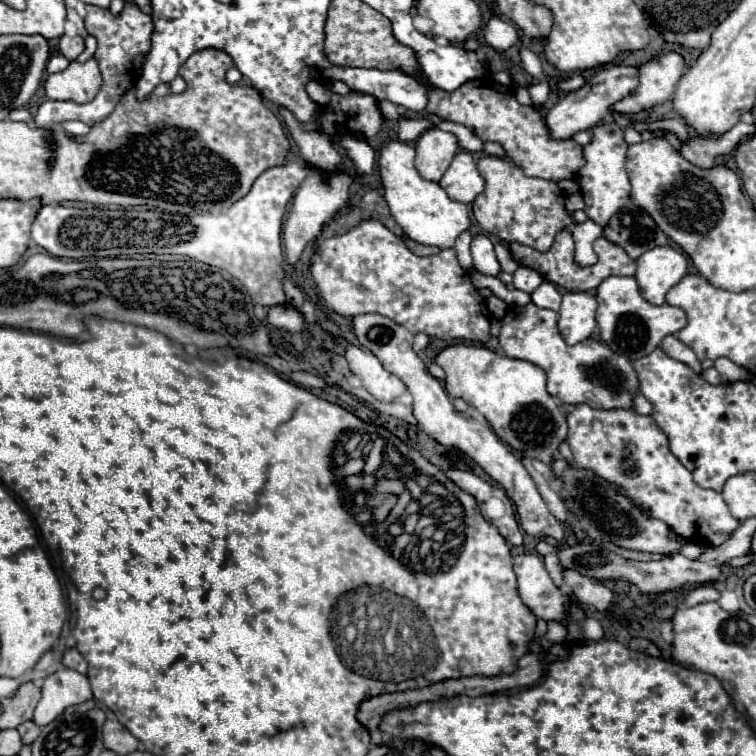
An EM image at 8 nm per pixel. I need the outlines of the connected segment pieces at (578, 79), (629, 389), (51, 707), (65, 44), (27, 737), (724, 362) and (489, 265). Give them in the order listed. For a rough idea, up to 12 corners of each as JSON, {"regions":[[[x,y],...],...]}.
{"regions":[[[581,74],[559,80],[557,88],[573,92],[581,88],[585,78]],[[553,310],[501,318],[509,358],[541,366],[565,404],[633,408],[633,362],[593,338],[569,346]],[[67,668],[47,676],[33,714],[39,726],[93,698],[87,676]],[[81,36],[59,38],[59,50],[65,58],[75,60],[85,44]],[[33,720],[23,722],[19,730],[23,742],[39,736],[39,728]],[[717,358],[723,382],[751,380],[751,372],[729,358]],[[487,236],[471,242],[473,266],[481,274],[497,276],[501,266]]]}

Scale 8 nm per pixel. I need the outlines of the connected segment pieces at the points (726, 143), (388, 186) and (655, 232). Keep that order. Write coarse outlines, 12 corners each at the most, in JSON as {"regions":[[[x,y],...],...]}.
{"regions":[[[735,124],[717,138],[689,138],[681,154],[691,164],[711,168],[755,132]],[[389,140],[379,174],[411,240],[453,248],[471,226],[463,202],[415,170],[415,148]],[[633,204],[605,226],[605,238],[633,260],[667,236]]]}

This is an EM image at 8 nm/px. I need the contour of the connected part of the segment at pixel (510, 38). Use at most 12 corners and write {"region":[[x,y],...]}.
{"region":[[491,16],[483,30],[495,52],[519,40],[509,20]]}

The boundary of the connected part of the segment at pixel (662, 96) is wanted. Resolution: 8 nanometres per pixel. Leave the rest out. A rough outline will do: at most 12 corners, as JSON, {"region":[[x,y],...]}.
{"region":[[679,54],[639,66],[639,86],[613,104],[635,114],[667,102],[685,72]]}

